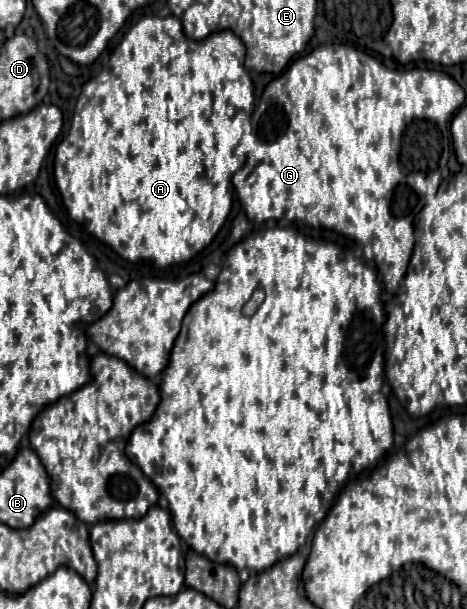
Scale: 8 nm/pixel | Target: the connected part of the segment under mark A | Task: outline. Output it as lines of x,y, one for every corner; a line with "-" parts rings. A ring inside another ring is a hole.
143,16
139,22
135,22
121,38
121,42
115,46
109,66
89,80
75,102
71,128
67,136
59,142
55,150
55,182
61,192
63,204
69,210
69,216
81,224
87,232
91,232
101,242
109,244
115,252
119,252
123,258
135,262
135,260
153,260
157,266
171,266
179,262
187,262
195,254
199,254
219,232
223,226
231,202
233,202
233,184
231,176
237,168
245,164
245,156
251,152
255,144
255,134
251,130
251,110
253,110
253,84
251,78
243,66
245,60
245,46
243,42
229,30
225,32
213,32
205,40
191,40
183,34
181,24
175,16
159,18
159,16

